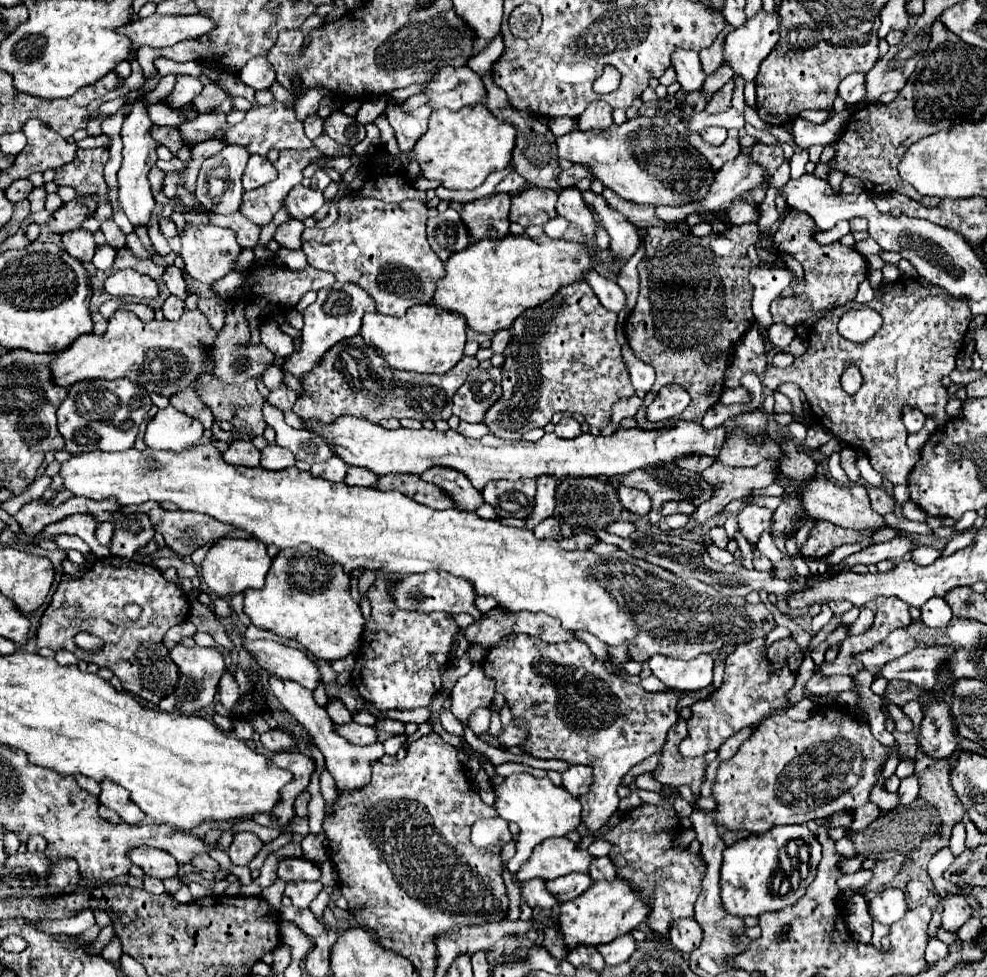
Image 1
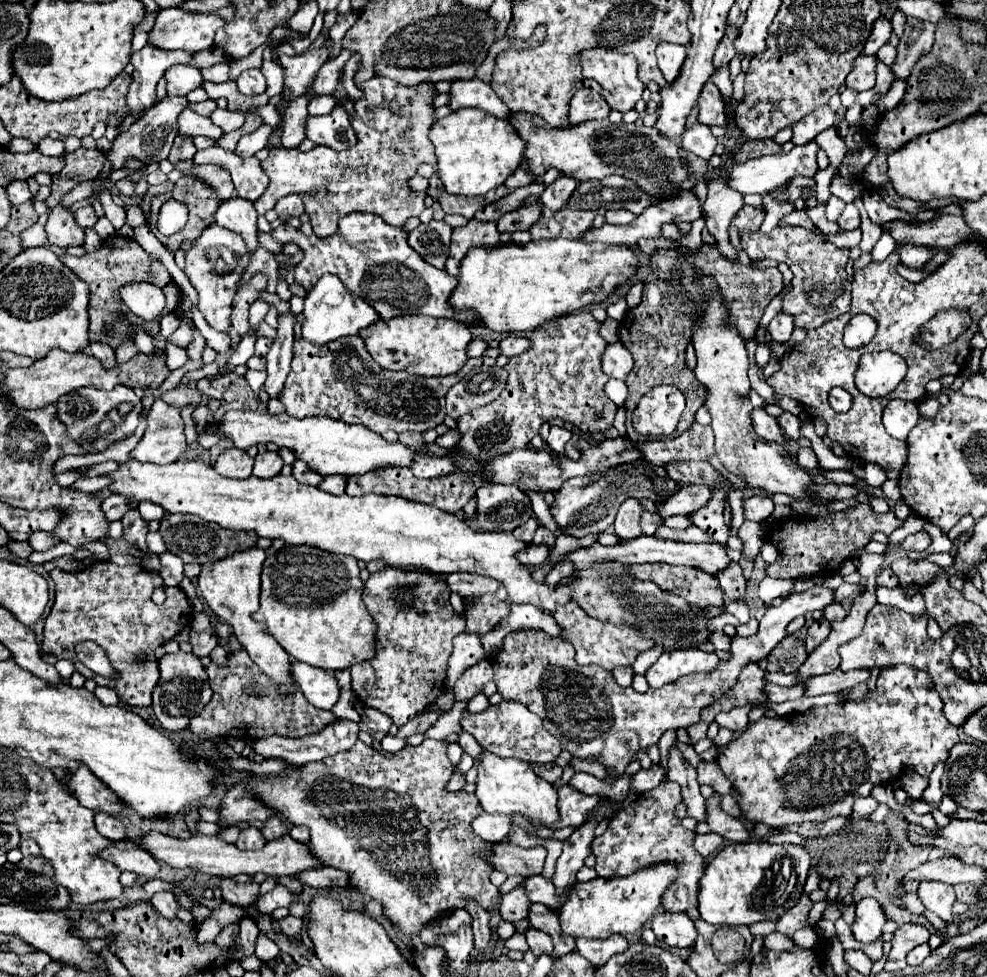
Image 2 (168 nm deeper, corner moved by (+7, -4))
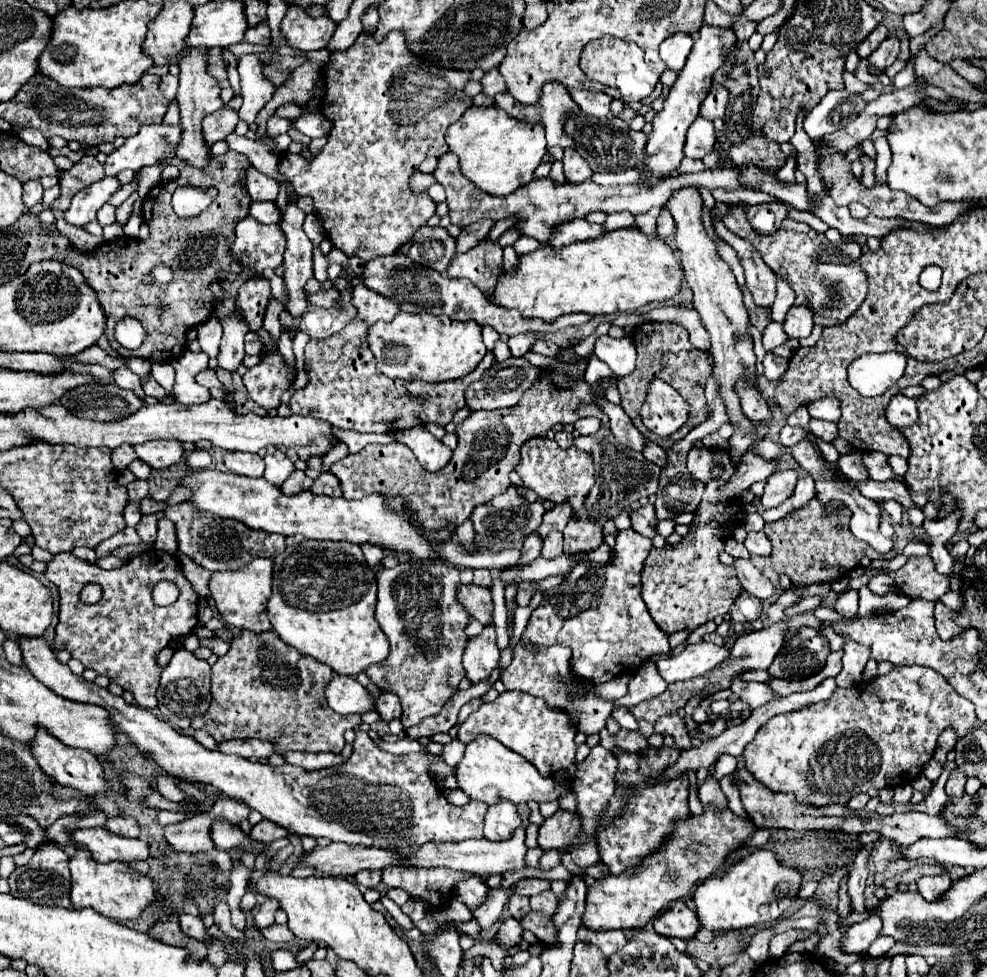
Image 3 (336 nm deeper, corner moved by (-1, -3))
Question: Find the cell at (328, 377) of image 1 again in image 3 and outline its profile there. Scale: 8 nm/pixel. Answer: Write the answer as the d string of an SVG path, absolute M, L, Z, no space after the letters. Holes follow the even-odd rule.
M351 321L339 333L307 343L303 369L309 381L303 389L295 391L289 407L295 415L313 415L335 427L359 433L393 433L427 423L445 427L451 423L455 411L463 407L463 389L467 389L471 381L477 381L493 361L495 355L487 353L475 371L455 381L427 383L421 379L389 379L375 371L375 357L367 343L367 325L363 325L363 321Z

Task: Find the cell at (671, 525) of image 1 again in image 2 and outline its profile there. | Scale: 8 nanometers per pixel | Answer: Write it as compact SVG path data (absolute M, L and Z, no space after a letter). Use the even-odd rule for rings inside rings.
M643 508L643 514L641 514L641 530L643 530L643 534L647 534L647 536L653 536L655 534L655 530L661 526L661 522L663 522L663 518L657 514L657 512L653 512L653 510L649 510L649 508Z

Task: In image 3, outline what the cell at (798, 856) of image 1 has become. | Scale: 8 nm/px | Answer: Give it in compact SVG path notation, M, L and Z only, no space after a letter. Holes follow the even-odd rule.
M757 849L737 863L729 865L727 875L711 875L705 879L693 901L697 905L697 917L707 929L745 929L751 925L765 925L777 917L781 917L787 909L797 901L797 893L801 887L803 871L797 867L787 867L777 861L775 853L769 849Z

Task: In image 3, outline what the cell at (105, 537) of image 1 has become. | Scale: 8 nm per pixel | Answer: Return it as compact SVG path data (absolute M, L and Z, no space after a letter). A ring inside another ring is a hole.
M129 501L127 507L125 507L125 523L127 523L127 527L135 527L139 523L139 519L141 519L141 513L139 513L137 505L139 505L139 501Z

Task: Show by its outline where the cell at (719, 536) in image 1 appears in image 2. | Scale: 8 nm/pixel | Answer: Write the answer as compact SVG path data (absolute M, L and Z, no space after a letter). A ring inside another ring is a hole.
M715 490L713 498L699 512L695 510L691 514L691 522L697 528L709 532L719 544L725 544L727 538L731 536L731 530L729 530L729 526L725 524L725 518L723 518L723 510L725 510L725 504L727 504L725 498L727 496L723 494L723 490Z

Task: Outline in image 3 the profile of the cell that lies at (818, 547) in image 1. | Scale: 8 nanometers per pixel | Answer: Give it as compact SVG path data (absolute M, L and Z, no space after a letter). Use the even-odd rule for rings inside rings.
M811 499L809 503L811 505L805 505L805 509L797 509L779 521L765 523L763 531L773 545L771 565L779 575L787 575L793 585L833 583L839 577L847 577L863 557L883 559L883 555L877 553L873 547L865 545L865 541L855 539L849 529L851 511L847 507L827 515L817 499Z

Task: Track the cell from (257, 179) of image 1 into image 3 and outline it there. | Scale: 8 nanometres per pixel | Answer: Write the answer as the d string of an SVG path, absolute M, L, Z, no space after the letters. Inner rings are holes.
M253 165L245 171L245 187L253 201L275 201L277 197L277 181L271 177L265 177L261 171L255 171Z

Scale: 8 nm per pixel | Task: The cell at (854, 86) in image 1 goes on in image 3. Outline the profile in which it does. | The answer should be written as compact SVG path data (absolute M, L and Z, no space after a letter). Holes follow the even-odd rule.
M889 37L889 39L885 39L885 41L867 57L869 67L875 67L875 69L881 71L879 81L881 81L883 85L889 85L889 83L891 83L891 79L885 75L885 69L897 59L897 55L899 55L899 41L897 41L895 37Z

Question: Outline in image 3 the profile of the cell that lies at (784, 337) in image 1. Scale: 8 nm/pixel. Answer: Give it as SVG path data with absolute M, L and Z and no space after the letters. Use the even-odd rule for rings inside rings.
M805 305L801 307L791 307L787 311L787 317L783 321L783 331L787 333L789 339L801 339L801 337L809 337L813 329L813 313L811 309L807 309Z

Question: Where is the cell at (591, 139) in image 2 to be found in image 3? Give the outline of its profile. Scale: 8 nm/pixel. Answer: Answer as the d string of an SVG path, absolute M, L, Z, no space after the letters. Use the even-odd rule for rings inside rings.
M551 81L543 87L543 97L535 105L519 105L511 95L501 93L495 97L495 105L503 109L507 115L515 117L517 121L529 123L529 125L543 125L547 133L547 147L561 147L561 149L575 149L579 155L583 155L585 161L589 161L593 173L621 173L627 167L635 167L637 161L645 157L647 147L647 135L643 131L633 131L627 121L617 117L591 117L571 101L569 91L563 89L557 81Z

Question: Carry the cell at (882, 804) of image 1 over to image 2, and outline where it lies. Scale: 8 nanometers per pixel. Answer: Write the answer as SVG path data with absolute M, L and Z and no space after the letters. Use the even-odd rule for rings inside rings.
M867 796L867 798L857 798L857 800L855 800L855 810L853 810L851 818L855 818L855 820L863 820L863 818L871 816L871 814L875 812L877 806L879 806L879 804L877 804L871 796Z

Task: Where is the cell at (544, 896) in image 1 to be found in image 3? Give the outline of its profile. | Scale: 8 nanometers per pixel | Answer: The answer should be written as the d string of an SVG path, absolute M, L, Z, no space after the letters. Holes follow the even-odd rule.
M513 895L511 901L507 903L507 907L509 907L511 915L513 915L517 921L521 921L523 915L531 911L531 907L529 907L529 897L521 897L521 895Z

